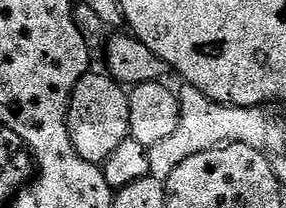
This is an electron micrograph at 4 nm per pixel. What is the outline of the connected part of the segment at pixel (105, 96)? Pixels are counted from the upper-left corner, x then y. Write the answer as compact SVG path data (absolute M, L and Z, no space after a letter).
M96 71L86 73L69 100L71 143L75 143L75 151L79 151L87 163L99 166L104 166L106 159L115 155L117 148L129 138L131 119L130 94L112 76L104 75Z

